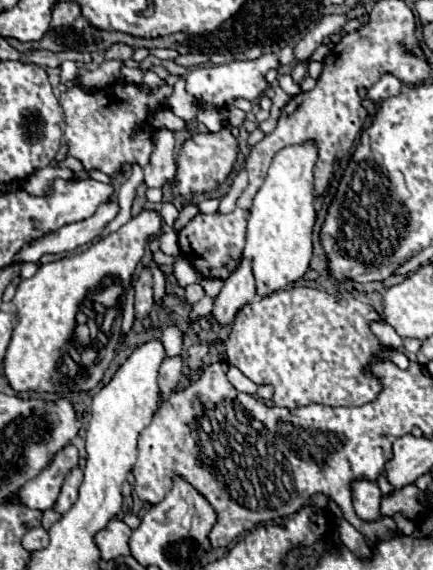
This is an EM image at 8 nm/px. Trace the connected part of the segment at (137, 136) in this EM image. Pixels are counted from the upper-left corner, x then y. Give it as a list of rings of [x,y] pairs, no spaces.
[[[115,83],[107,89],[93,91],[93,93],[81,93],[77,87],[67,89],[61,93],[61,107],[65,113],[95,113],[97,117],[91,117],[91,127],[87,127],[87,121],[81,121],[79,117],[67,117],[63,123],[65,143],[69,145],[69,155],[77,157],[83,167],[99,169],[107,175],[113,175],[121,169],[125,163],[139,163],[147,165],[149,155],[153,151],[153,133],[143,131],[143,123],[153,107],[159,107],[165,97],[171,93],[171,87],[159,87],[157,91],[145,91],[143,87],[131,85],[131,83]]]

